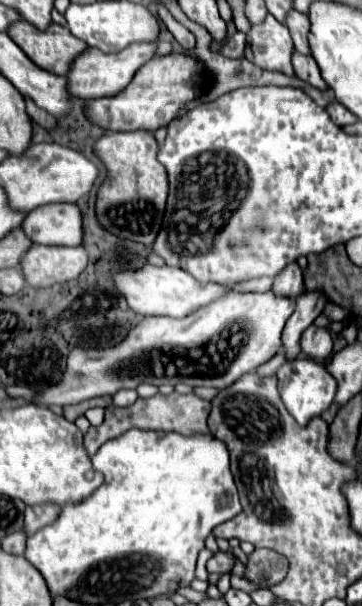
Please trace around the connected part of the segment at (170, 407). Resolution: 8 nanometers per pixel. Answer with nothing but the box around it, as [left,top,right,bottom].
[83,393,209,455]

